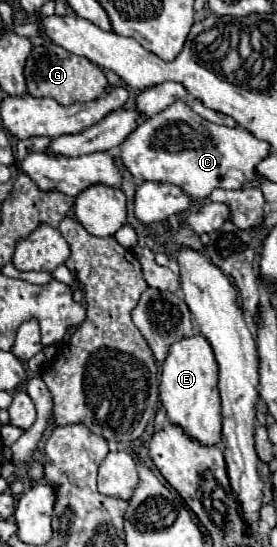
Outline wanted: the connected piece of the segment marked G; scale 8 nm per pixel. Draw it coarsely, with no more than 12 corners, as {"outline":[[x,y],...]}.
{"outline":[[56,44],[26,60],[28,94],[62,104],[100,98],[98,64]]}

